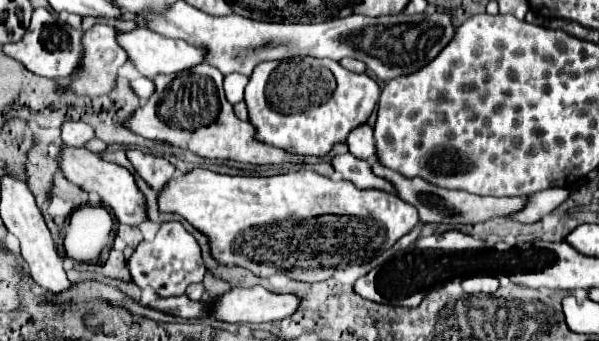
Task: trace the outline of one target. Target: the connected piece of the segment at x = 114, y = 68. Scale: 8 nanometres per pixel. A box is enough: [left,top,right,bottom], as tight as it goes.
[56,23,126,97]

